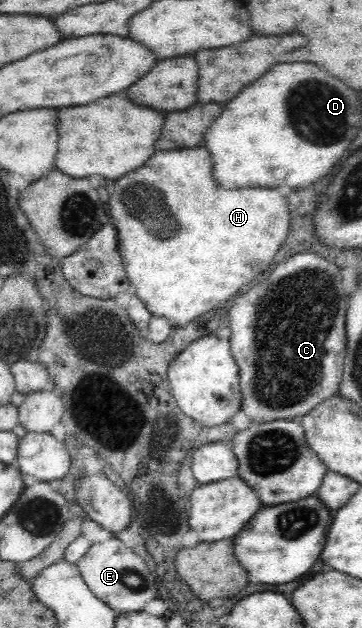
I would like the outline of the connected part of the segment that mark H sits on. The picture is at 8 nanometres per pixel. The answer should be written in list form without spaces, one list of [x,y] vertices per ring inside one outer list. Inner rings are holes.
[[[205,147],[157,151],[141,169],[121,179],[117,189],[125,189],[109,199],[111,223],[118,234],[118,250],[122,257],[130,289],[145,304],[153,317],[164,317],[181,328],[203,314],[229,301],[241,285],[261,275],[279,251],[290,228],[288,198],[282,189],[223,189],[212,176],[212,161]]]

